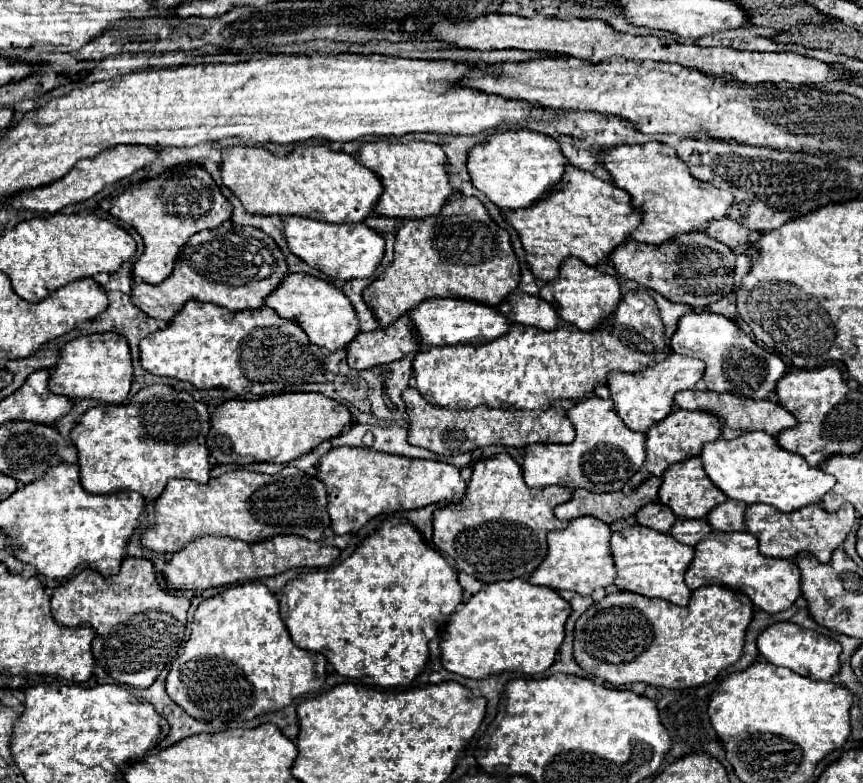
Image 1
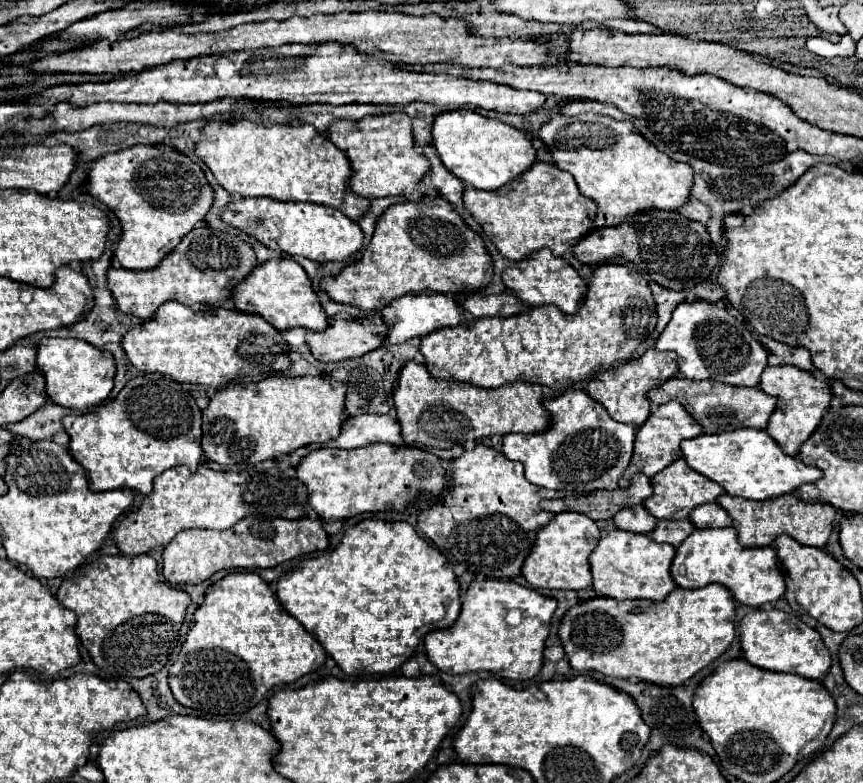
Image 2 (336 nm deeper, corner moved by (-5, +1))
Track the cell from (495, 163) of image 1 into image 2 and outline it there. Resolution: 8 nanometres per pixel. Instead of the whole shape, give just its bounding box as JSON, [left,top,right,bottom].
[432,109,536,191]

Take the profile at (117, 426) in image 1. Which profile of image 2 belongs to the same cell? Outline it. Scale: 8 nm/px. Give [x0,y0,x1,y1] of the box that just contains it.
[62,377,202,495]

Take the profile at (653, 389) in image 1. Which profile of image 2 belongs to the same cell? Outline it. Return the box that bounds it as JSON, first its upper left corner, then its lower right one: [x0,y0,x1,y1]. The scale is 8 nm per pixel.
[586,349,678,427]

